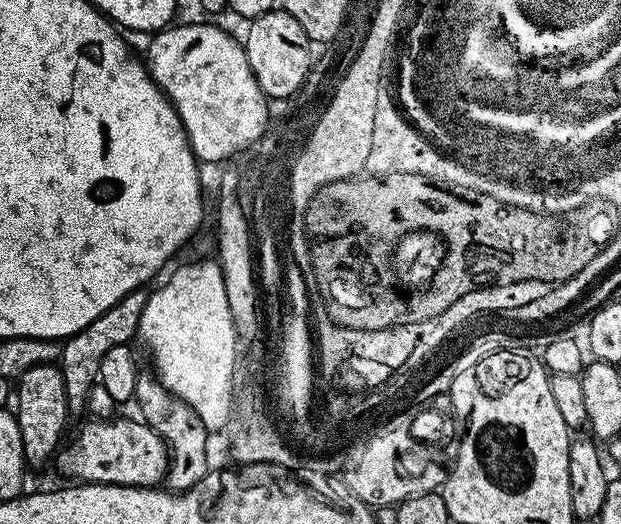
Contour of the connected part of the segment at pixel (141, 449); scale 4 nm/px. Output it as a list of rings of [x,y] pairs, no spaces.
[[[112,417],[108,420],[96,418],[95,423],[87,423],[79,432],[75,435],[75,440],[71,444],[68,442],[66,446],[58,452],[57,463],[60,463],[63,466],[63,471],[67,475],[72,475],[72,480],[82,481],[85,483],[104,483],[105,485],[121,485],[122,487],[155,487],[156,485],[162,484],[167,478],[167,467],[168,467],[168,458],[169,450],[167,444],[164,443],[163,438],[155,432],[151,426],[147,423],[140,421],[138,418],[135,419],[119,419],[120,417]]]

